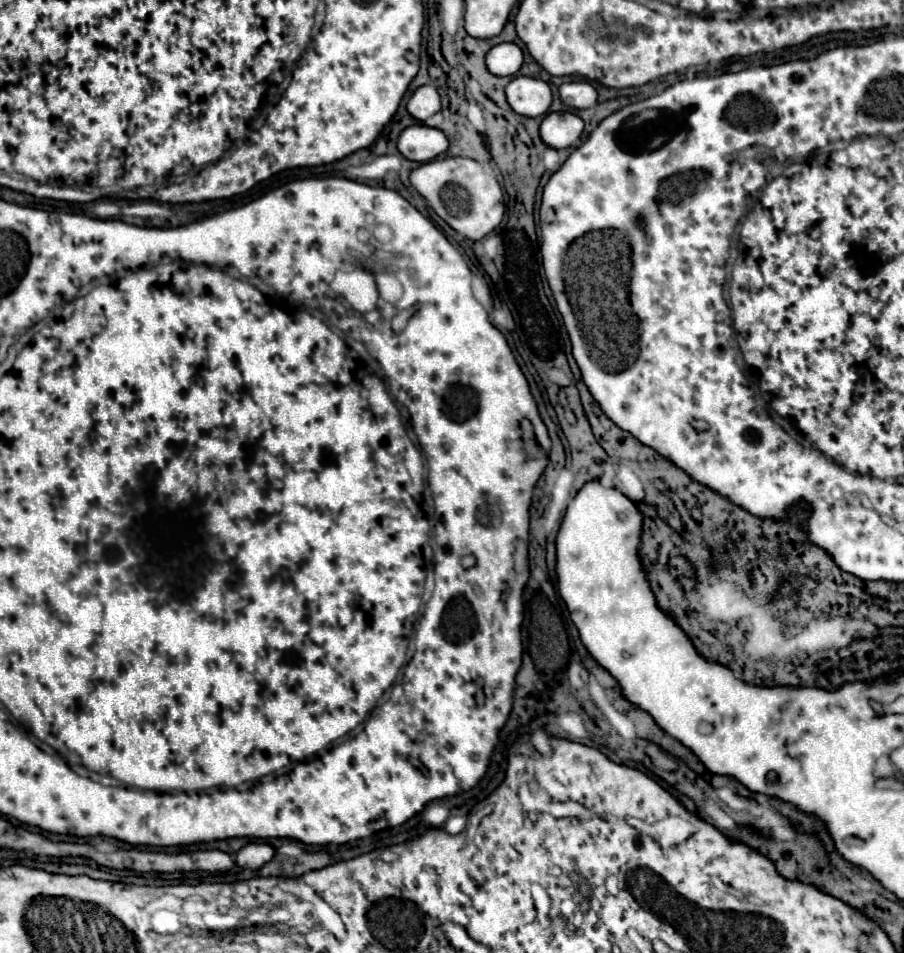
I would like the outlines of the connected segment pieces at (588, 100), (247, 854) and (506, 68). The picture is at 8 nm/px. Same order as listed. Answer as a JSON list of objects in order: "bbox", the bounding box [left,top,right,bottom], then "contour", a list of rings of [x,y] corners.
[{"bbox":[560,82,598,110],"contour":[[[566,82],[560,86],[560,98],[566,106],[582,110],[582,108],[592,108],[598,100],[598,92],[590,82]]]},{"bbox":[244,842,274,870],"contour":[[[250,842],[244,846],[244,866],[250,866],[254,870],[272,860],[272,856],[274,848],[266,842]]]},{"bbox":[486,42,524,76],"contour":[[[506,42],[506,44],[496,44],[488,54],[486,54],[486,66],[492,74],[496,76],[514,76],[524,62],[524,54],[520,46]]]}]

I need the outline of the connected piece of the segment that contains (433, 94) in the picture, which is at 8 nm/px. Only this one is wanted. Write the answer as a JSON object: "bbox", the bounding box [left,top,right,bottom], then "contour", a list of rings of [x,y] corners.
{"bbox":[408,84,440,122],"contour":[[[432,84],[420,86],[408,100],[408,112],[420,122],[424,122],[426,118],[440,112],[440,94],[438,94],[436,86],[432,86]]]}

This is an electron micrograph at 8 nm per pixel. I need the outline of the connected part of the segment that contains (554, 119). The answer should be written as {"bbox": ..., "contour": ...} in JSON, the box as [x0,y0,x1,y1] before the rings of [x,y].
{"bbox":[540,112,582,148],"contour":[[[550,112],[544,116],[540,124],[540,136],[552,148],[572,146],[580,138],[582,130],[582,118],[572,112]]]}

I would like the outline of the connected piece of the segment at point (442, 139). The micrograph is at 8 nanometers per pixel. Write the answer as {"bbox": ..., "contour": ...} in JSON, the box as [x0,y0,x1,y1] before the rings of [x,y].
{"bbox":[398,124,448,162],"contour":[[[424,124],[408,126],[398,138],[398,150],[414,162],[428,162],[448,150],[448,138],[442,130]]]}

